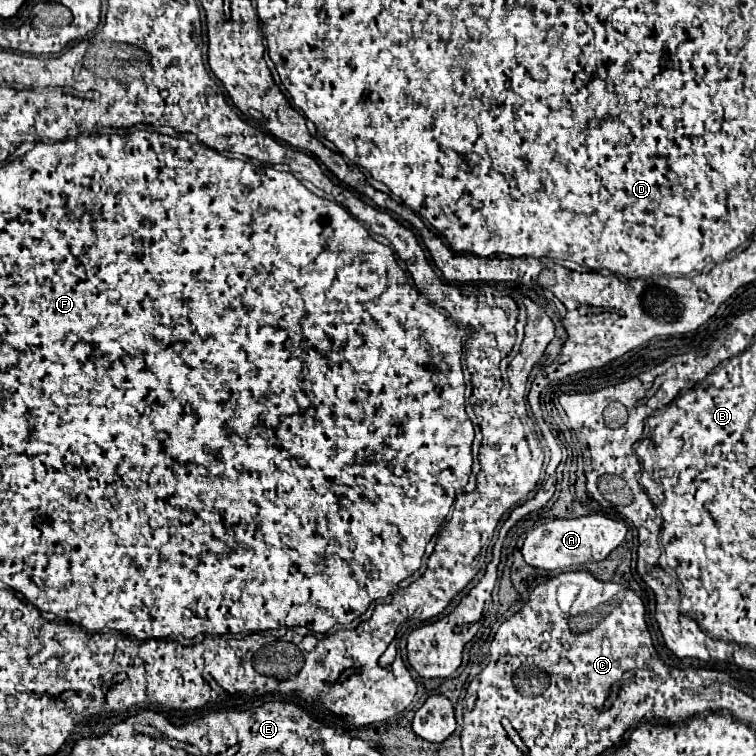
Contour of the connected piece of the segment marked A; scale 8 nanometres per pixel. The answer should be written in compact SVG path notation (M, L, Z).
M585 515L579 519L553 519L533 529L523 543L523 557L537 569L573 569L605 559L627 535L627 527L605 515Z

